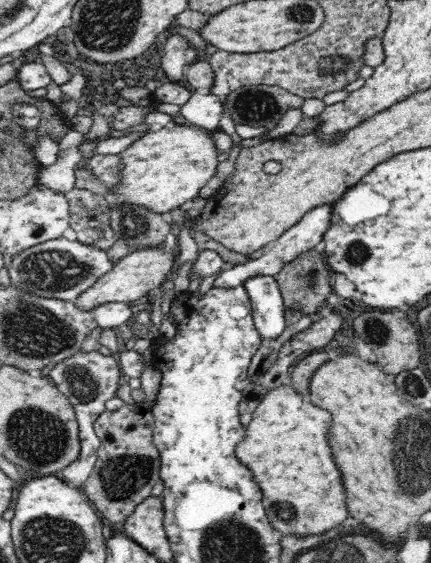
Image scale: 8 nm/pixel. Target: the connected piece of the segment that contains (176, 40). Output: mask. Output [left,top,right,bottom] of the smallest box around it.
[161,34,200,84]

